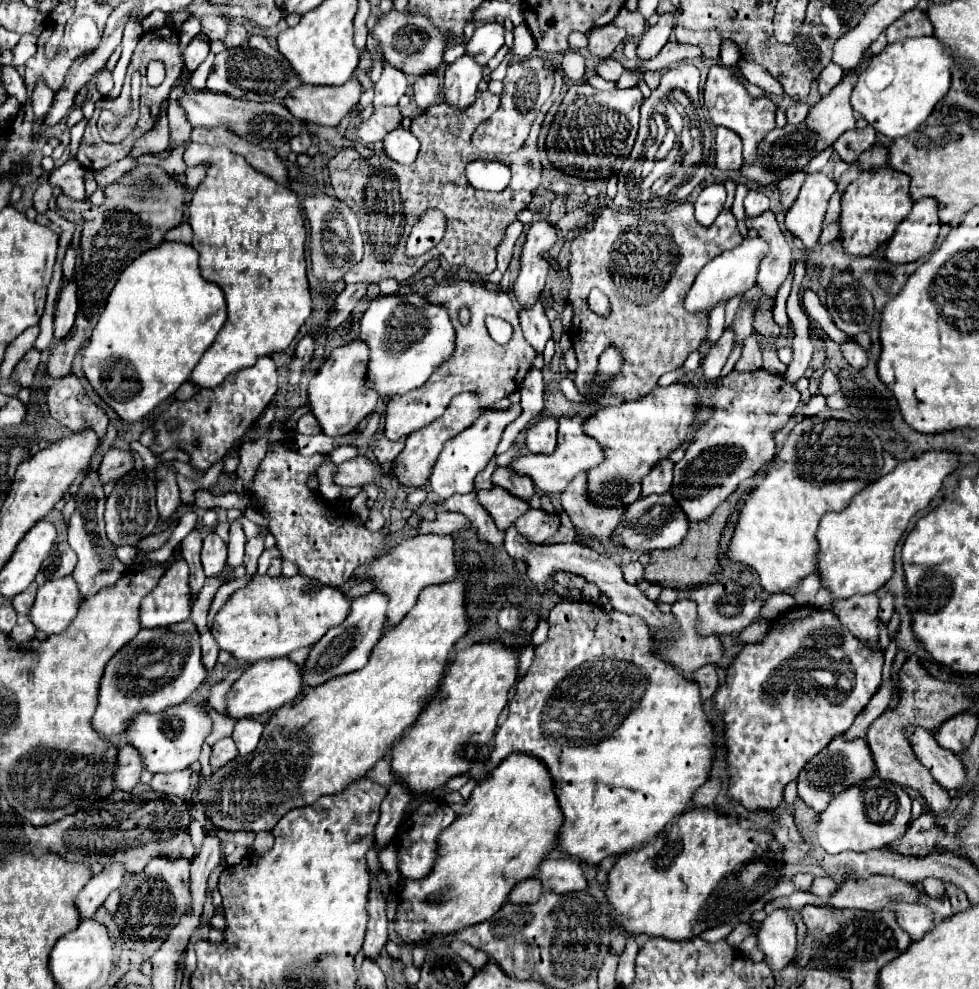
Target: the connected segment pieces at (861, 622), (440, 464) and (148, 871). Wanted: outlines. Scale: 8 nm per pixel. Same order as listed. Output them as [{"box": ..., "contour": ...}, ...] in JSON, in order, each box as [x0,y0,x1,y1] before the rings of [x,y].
[{"box":[832,596,878,652],"contour":[[[852,596],[848,600],[834,600],[832,612],[838,614],[840,622],[854,632],[858,640],[862,640],[874,652],[878,646],[878,596]]]},{"box":[428,403,522,500],"contour":[[[520,403],[510,404],[504,410],[486,410],[478,416],[478,420],[464,432],[460,432],[458,436],[454,436],[452,440],[448,440],[436,460],[434,472],[428,480],[428,484],[432,486],[432,490],[440,496],[440,500],[446,500],[454,494],[468,494],[474,490],[474,478],[478,472],[482,472],[486,468],[486,464],[490,462],[490,458],[494,456],[496,446],[502,440],[502,432],[504,428],[514,422],[522,413]]]},{"box":[114,856,190,940],"contour":[[[158,856],[142,872],[130,874],[126,882],[120,886],[120,906],[114,914],[114,924],[120,928],[122,938],[128,940],[166,940],[170,928],[180,920],[180,916],[188,910],[190,904],[190,860],[188,858],[168,858]]]}]

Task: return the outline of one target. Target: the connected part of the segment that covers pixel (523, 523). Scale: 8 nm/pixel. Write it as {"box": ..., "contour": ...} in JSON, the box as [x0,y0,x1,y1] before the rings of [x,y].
{"box":[514,508,560,544],"contour":[[[530,508],[524,516],[514,522],[516,530],[530,542],[530,544],[544,544],[560,530],[560,516]]]}

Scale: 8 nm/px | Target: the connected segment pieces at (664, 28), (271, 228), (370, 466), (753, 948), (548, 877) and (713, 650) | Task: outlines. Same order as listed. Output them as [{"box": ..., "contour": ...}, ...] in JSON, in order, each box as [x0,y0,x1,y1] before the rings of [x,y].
[{"box":[636,14,674,60],"contour":[[[662,14],[656,22],[656,26],[650,26],[640,42],[638,42],[638,48],[636,48],[636,54],[640,60],[650,60],[654,58],[662,46],[670,40],[670,32],[672,32],[672,26],[674,26],[674,16],[672,14]]]},{"box":[184,142,312,388],"contour":[[[192,142],[184,151],[184,160],[188,167],[196,166],[203,161],[212,162],[204,182],[198,186],[198,190],[190,200],[188,224],[192,226],[194,234],[192,246],[200,254],[200,272],[204,280],[222,288],[228,318],[220,334],[216,336],[214,344],[204,352],[204,356],[200,358],[188,380],[198,388],[216,388],[228,374],[254,366],[260,356],[284,352],[300,332],[306,318],[310,316],[312,298],[308,290],[304,260],[306,230],[300,216],[298,196],[290,188],[254,170],[244,160],[244,156],[238,156],[224,146],[212,147]]]},{"box":[332,456,384,486],"contour":[[[358,456],[354,460],[338,464],[332,480],[338,486],[364,486],[368,482],[380,482],[384,472],[380,472],[380,476],[376,476],[378,472],[380,472],[380,466],[376,462],[370,462],[368,458]]]},{"box":[739,935,764,961],"contour":[[[755,935],[746,937],[739,946],[739,951],[753,961],[762,961],[764,955],[757,946],[757,938]]]},{"box":[534,856,588,894],"contour":[[[568,856],[544,860],[534,878],[540,880],[542,890],[552,890],[552,892],[560,892],[560,894],[588,890],[588,882],[582,876],[580,862],[576,862]]]},{"box":[650,598,722,676],"contour":[[[680,598],[680,600],[676,600],[672,604],[672,616],[676,618],[676,626],[674,628],[650,628],[650,636],[654,640],[652,652],[660,660],[664,660],[666,664],[670,664],[676,670],[680,670],[684,676],[690,676],[700,666],[718,664],[718,660],[722,658],[722,644],[720,644],[718,636],[706,636],[706,638],[702,638],[694,630],[696,604],[692,604],[688,598]]]}]

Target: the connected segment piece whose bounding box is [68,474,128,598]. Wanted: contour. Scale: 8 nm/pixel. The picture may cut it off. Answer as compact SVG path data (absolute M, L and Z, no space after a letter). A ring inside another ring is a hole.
M88 474L80 488L80 494L76 496L76 510L70 516L70 526L68 526L68 544L78 554L78 564L72 572L72 578L76 580L82 598L98 594L102 588L114 586L120 580L120 576L128 572L128 568L116 558L116 546L110 544L106 538L104 502L106 502L104 488L100 488L100 484L92 484L92 474Z

